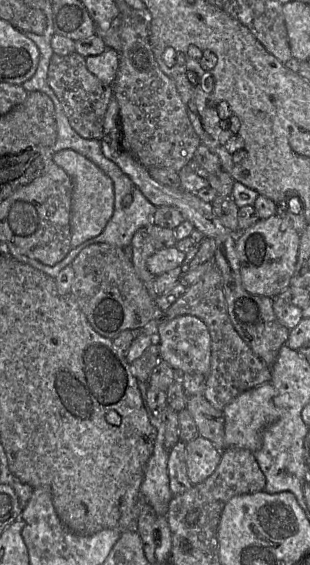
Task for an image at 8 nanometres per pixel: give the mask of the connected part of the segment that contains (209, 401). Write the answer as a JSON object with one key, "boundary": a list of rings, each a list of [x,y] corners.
{"boundary":[[[215,265],[197,282],[188,285],[185,292],[163,311],[160,317],[149,321],[135,333],[154,334],[161,321],[180,315],[193,315],[200,318],[207,325],[211,338],[211,363],[210,370],[205,376],[203,395],[187,395],[185,409],[191,413],[199,435],[211,441],[216,447],[224,449],[226,447],[223,408],[242,392],[270,382],[270,367],[254,354],[235,330],[228,314],[222,275]]]}

